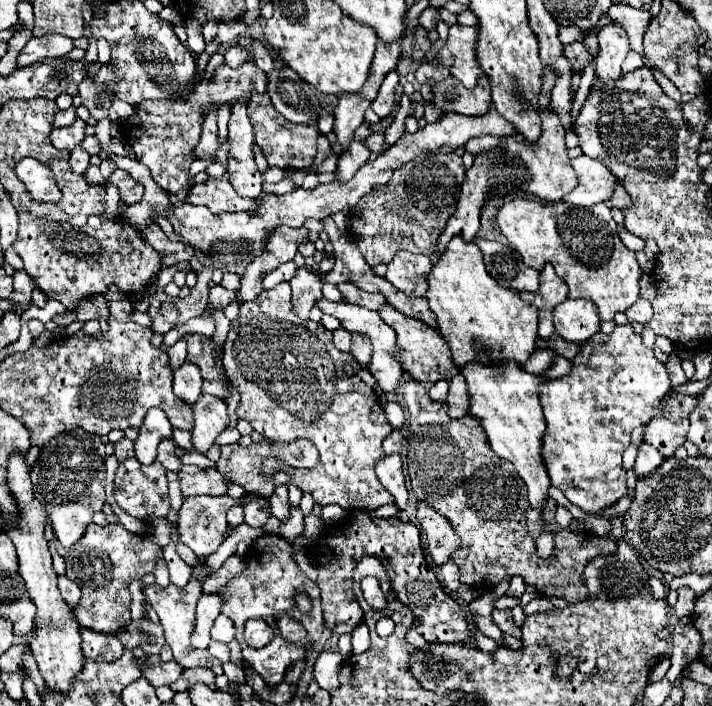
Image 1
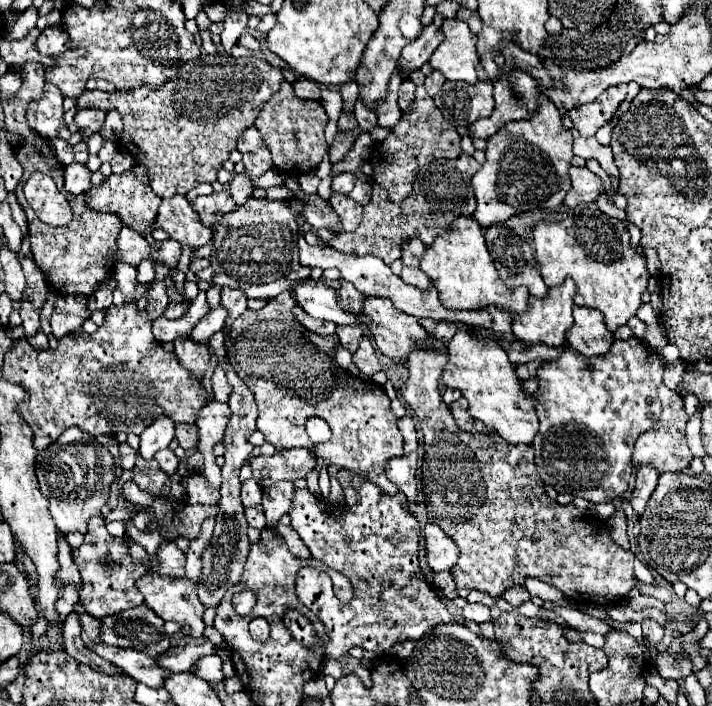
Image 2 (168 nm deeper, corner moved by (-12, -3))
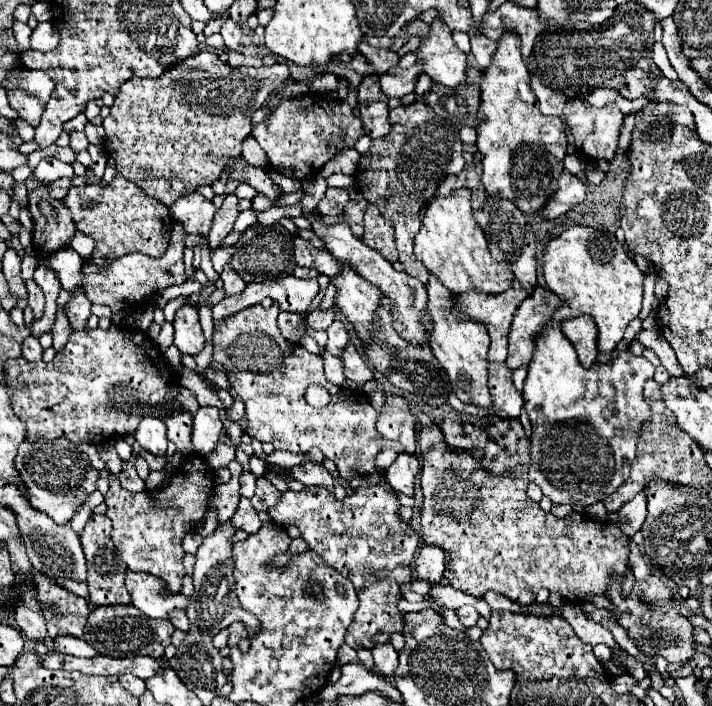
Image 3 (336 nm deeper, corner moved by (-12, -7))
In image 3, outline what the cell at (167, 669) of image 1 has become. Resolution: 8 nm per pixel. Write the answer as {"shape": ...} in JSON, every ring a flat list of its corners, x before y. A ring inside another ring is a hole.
{"shape":[[72,635,56,637,56,639,54,639,54,647,56,647,60,653,74,655,74,657,96,657,96,655,98,655,84,639,78,639,78,637,72,637]]}

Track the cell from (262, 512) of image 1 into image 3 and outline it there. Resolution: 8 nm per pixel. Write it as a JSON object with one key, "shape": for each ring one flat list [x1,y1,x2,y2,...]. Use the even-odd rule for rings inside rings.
{"shape":[[240,497,238,509,236,509,234,517,230,519,230,523,232,523,232,527,234,527,236,531,244,531,244,533,248,533,248,535,256,533,256,531,262,527,262,521,258,519,256,509,252,507,250,499,246,499,246,497]]}

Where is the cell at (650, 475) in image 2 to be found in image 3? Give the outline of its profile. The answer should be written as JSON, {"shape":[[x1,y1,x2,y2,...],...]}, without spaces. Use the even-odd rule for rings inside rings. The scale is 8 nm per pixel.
{"shape":[[638,493,618,511,618,527,626,537,634,537,646,519,646,495]]}

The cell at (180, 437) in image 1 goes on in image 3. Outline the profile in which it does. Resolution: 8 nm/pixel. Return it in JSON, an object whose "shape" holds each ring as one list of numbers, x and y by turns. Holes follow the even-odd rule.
{"shape":[[180,411,180,415,168,415,164,419,166,435,184,455,192,453,192,415,188,411]]}

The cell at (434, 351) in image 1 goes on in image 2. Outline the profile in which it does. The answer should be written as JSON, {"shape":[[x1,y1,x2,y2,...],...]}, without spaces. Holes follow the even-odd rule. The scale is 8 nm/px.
{"shape":[[366,297,364,299,364,309,362,309,362,323,368,325,370,335,374,337,376,347,392,361,408,363,408,357,412,353,412,347,434,347,430,335,426,329,416,321,416,317,396,309,388,299,384,297]]}

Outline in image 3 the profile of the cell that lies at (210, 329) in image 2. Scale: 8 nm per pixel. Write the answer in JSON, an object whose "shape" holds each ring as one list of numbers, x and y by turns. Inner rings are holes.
{"shape":[[294,275,270,281,252,281,240,295,226,297,218,305,212,307,214,323,224,321,226,317,258,305,264,297,270,297,282,311,292,313,306,313,312,299,318,295,318,281,316,279,298,279]]}

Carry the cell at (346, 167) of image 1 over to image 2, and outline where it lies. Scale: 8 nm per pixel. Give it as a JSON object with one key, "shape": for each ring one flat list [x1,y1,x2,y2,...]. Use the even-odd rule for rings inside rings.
{"shape":[[340,173,340,175,334,177,334,181,332,181,332,189,334,189,334,191,340,191,340,193,344,193,344,195,348,195,348,193,352,191,356,179,358,179,358,177,356,177,354,173]]}

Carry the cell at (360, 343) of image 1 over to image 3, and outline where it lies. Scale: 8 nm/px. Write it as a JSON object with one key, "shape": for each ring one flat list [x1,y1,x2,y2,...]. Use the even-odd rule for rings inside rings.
{"shape":[[352,343,346,345,346,349,342,351,340,359,342,359,342,365,344,365,344,375,346,375,346,379,354,381,358,389,360,389,366,381,370,381,370,379,374,377,372,371,366,367,364,359,358,355,358,351,356,351,356,347,354,347]]}

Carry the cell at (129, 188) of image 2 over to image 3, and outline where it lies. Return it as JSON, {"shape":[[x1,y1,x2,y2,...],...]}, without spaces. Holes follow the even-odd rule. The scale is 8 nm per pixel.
{"shape":[[116,173,112,183,106,187,100,185,70,187,62,203,70,209,76,229,80,229,84,235,96,241,94,253,88,259,88,263,96,267,106,269,114,259,132,251,150,257,160,257,168,249,172,233,170,231,172,219,168,215,168,207,164,207,164,203,160,203,158,199,144,195,144,191,136,183,124,179,120,173]]}

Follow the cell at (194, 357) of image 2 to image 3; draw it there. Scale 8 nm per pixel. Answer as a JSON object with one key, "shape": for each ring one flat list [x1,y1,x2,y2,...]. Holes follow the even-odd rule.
{"shape":[[180,307,174,319,174,345,180,349,180,353,196,355,204,347,204,341,206,339,198,321,198,307]]}

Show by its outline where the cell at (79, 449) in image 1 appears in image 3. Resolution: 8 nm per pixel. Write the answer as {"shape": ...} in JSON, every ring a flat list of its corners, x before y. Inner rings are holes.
{"shape":[[68,439,20,443,16,453,16,469,20,469,20,477,28,487,30,505,36,511,52,517,58,525,72,519,72,515,88,499,88,495,96,491,96,481,100,477,100,473,86,461,86,455]]}

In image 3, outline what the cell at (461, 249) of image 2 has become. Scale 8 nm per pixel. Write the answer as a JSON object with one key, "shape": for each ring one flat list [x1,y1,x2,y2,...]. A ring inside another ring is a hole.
{"shape":[[458,189,448,197,436,197,428,203,422,217,422,227,414,237,414,255,434,273,444,287,454,293,478,289,484,293,502,293,512,285,512,271,506,263,492,259,482,227,476,223,470,205,472,193,468,189]]}

